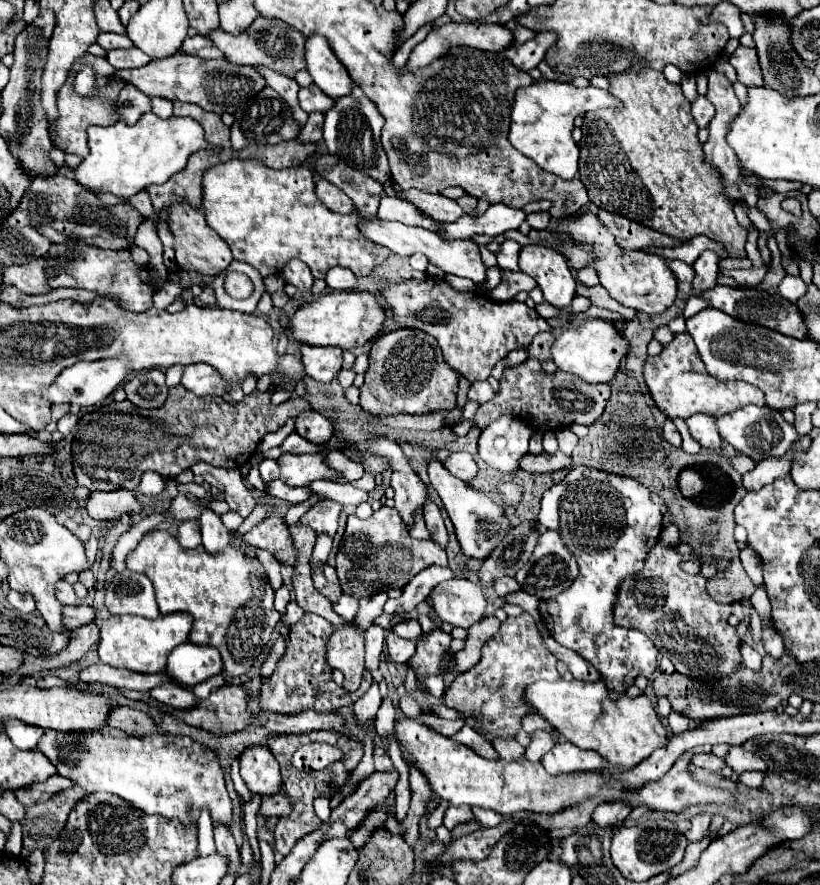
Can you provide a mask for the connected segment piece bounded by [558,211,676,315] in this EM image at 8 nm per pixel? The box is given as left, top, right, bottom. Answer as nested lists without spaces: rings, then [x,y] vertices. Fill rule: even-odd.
[[[592,211],[588,213],[572,213],[564,217],[558,223],[558,237],[564,243],[582,243],[590,245],[594,259],[590,261],[590,267],[596,269],[600,285],[624,307],[632,307],[636,311],[644,311],[648,315],[662,313],[668,309],[676,299],[676,277],[666,265],[668,261],[662,255],[646,253],[646,251],[624,251],[614,235],[608,231],[608,227],[600,221],[598,215]]]

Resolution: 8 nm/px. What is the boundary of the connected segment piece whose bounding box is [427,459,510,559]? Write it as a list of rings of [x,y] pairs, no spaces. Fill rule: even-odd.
[[[432,459],[428,465],[427,473],[430,483],[438,492],[448,517],[454,523],[460,547],[464,555],[474,559],[484,559],[490,555],[490,551],[504,539],[504,535],[510,531],[510,521],[506,513],[489,497],[469,486],[464,481],[452,477],[448,470],[437,459]]]

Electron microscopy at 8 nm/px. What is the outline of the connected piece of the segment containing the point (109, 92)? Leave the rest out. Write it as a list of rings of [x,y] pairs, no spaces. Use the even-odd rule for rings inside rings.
[[[82,55],[80,59],[74,61],[70,73],[68,73],[68,79],[64,83],[64,87],[60,87],[58,91],[58,97],[56,97],[56,105],[58,105],[58,117],[54,121],[54,125],[50,127],[50,137],[52,137],[52,143],[62,149],[64,153],[74,153],[78,157],[86,157],[88,155],[88,145],[86,145],[86,129],[90,125],[100,125],[100,127],[108,127],[108,125],[114,125],[118,123],[118,117],[116,117],[116,111],[114,111],[114,101],[116,101],[116,93],[124,87],[124,81],[116,79],[114,77],[116,69],[108,63],[106,57],[96,57],[96,55]],[[80,65],[92,65],[94,71],[98,73],[98,97],[94,99],[82,99],[74,89],[72,89],[72,81],[74,81],[74,75],[76,75],[76,69]]]

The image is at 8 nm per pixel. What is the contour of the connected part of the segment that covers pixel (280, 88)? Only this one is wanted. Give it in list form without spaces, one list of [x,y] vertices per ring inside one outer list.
[[[256,67],[256,69],[258,69],[260,75],[266,79],[266,83],[268,83],[276,93],[280,93],[280,97],[282,97],[284,101],[288,101],[288,105],[290,105],[290,109],[292,109],[292,113],[294,113],[294,119],[296,119],[296,121],[300,123],[300,127],[302,127],[302,125],[306,123],[306,119],[308,119],[308,113],[302,111],[300,105],[298,105],[300,85],[298,85],[294,79],[288,79],[288,77],[280,75],[280,73],[276,73],[276,71],[268,69],[268,67]]]

